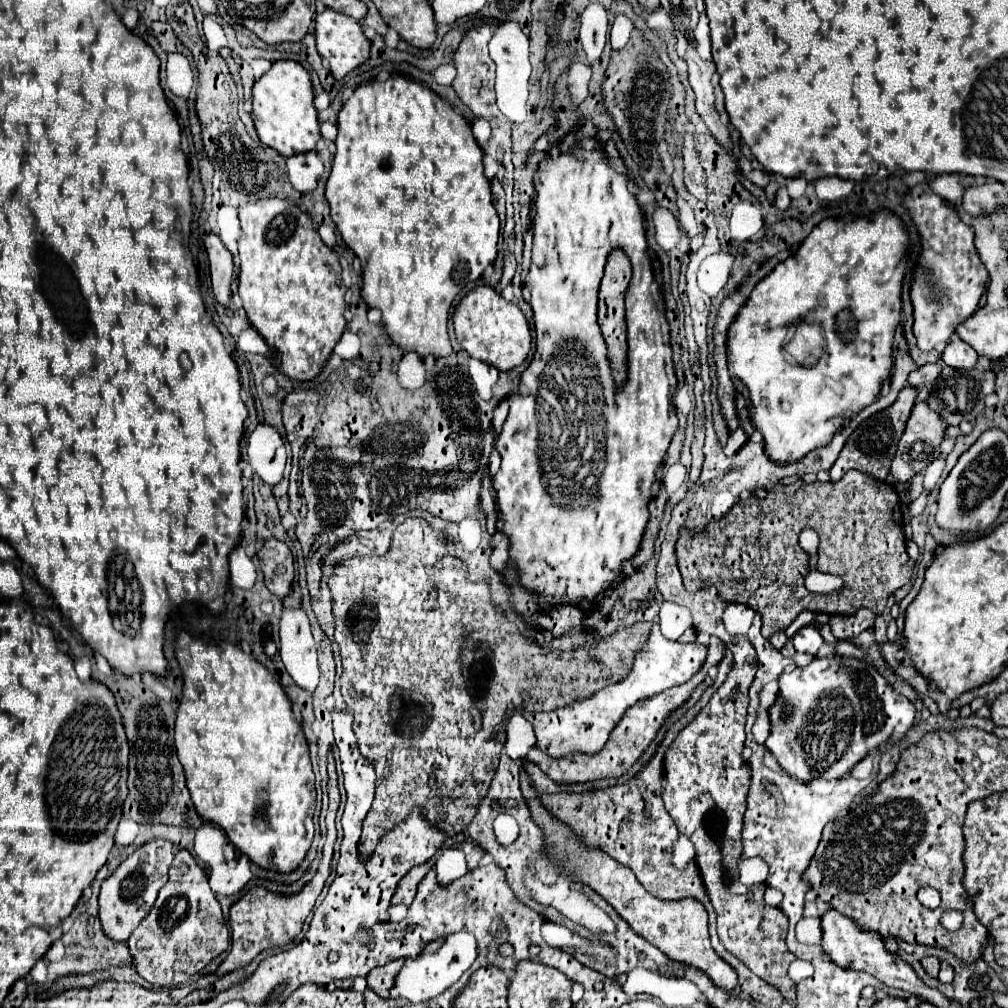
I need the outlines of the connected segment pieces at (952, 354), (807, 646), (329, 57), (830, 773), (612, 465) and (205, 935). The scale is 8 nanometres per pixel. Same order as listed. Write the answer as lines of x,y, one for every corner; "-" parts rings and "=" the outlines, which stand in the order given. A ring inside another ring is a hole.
954,339
946,345
942,353
942,361
954,369
972,369
976,365
978,353
970,349
970,345
964,345
964,341
=
816,625
802,627
792,637
792,641
794,641
794,647
796,647
798,653
808,653
808,655
816,655
818,649
822,647
822,643
824,643
824,639
822,639
822,635
820,635
820,631
818,631
=
326,9
324,13
316,15
316,33
314,35
316,35
318,53
330,65
330,73
334,79
342,79
346,73
350,73
352,69
360,67
364,61
370,59
370,41
364,37
360,23
348,15
=
816,657
806,667
796,667
792,673
780,675
780,693
770,709
772,731
766,747
776,755
780,767
790,775
810,779
840,779
870,751
878,749
884,741
902,741
914,727
914,705
896,693
872,663
844,657
=
575,144
568,152
559,155
556,159
547,157
540,163
540,169
534,175
536,185
536,215
534,215
534,245
532,245
532,263
526,275
526,287
532,293
530,305
534,311
534,329
536,329
536,355
530,363
530,367
522,373
518,391
508,399
510,401
510,413
502,425
502,431
496,439
496,449
502,457
502,465
498,473
492,477
492,485
496,491
496,505
502,515
504,527
502,531
510,539
510,561
514,561
520,577
520,585
526,587
530,593
536,593
538,597
544,597
544,603
548,605
580,605
582,601
594,601
602,591
606,591
620,575
622,575
622,563
630,561
638,549
640,541
648,523
648,503
652,499
652,483
656,481
656,471
662,465
662,459
666,455
666,449
674,437
674,431
678,429
678,417
672,405
672,395
676,391
676,375
672,365
672,349
670,349
670,327
664,317
664,299
660,293
658,283
654,281
654,271
650,265
650,253
644,233
644,215
640,211
640,205
636,197
628,191
628,175
616,173
606,163
604,151
584,151
580,144
-
614,249
622,249
630,263
632,263
632,277
628,293
626,293
626,321
628,321
628,385
616,393
614,381
612,381
612,369
606,359
606,345
598,327
596,317
596,303
598,303
598,285
602,279
602,271
606,265
608,255
=
180,849
174,855
174,863
170,865
168,883
158,891
156,905
140,921
140,925
132,931
132,935
128,939
128,949
130,949
130,955
132,955
134,963
136,963
136,971
144,981
152,983
154,987
172,989
172,987
176,987
180,983
186,983
192,975
200,973
220,953
228,951
228,947
230,947
230,931
226,927
220,903
218,903
216,895
212,893
212,889
208,885
208,877
198,867
196,859
186,849

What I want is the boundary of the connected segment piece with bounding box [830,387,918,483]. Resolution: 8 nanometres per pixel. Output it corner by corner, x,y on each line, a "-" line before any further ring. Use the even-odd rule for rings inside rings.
904,387
898,395
898,401
894,401
894,405
890,405
888,409
872,415
868,421
864,421
852,435
850,439
846,441
840,457
836,459
836,465
832,465
830,469
830,477
832,481
840,481
844,477
846,471
850,469
856,469
856,471
862,471
874,479
880,479
880,481
886,481
886,475
890,473
890,463
894,459
894,453
896,453
896,445
906,429
906,421
910,417
910,411
914,407
914,401
916,401
916,395
918,395
918,389
916,387

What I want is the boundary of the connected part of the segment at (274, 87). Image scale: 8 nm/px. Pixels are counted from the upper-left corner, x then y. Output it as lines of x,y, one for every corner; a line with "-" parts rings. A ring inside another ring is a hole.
290,59
276,61
252,87
252,121
258,139
274,147
280,155
290,157
296,153
314,151
320,141
320,123
314,109
314,91
308,71

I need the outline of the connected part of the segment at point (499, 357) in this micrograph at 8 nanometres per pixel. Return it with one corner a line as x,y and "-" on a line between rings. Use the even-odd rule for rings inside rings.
478,285
462,299
454,313
454,333
458,343
468,351
470,357
486,361
500,371
518,367
528,357
532,343
524,313
488,285

